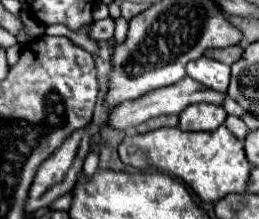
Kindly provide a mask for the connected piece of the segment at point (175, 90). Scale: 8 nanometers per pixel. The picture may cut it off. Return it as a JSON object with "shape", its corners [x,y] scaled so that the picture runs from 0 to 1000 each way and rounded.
{"shape":[[[707,352],[691,379],[676,388],[653,388],[653,397],[622,397],[622,406],[598,406],[583,416],[575,434],[552,434],[552,452],[521,452],[521,461],[498,461],[498,470],[467,470],[452,498],[429,507],[421,525],[421,571],[436,571],[444,589],[483,589],[483,580],[521,580],[583,534],[614,534],[614,525],[645,525],[645,516],[699,516],[722,479],[753,479],[753,470],[822,470],[822,479],[861,479],[869,461],[869,425],[846,425],[846,416],[815,416],[815,406],[792,406],[768,370],[737,361],[737,352]]]}

